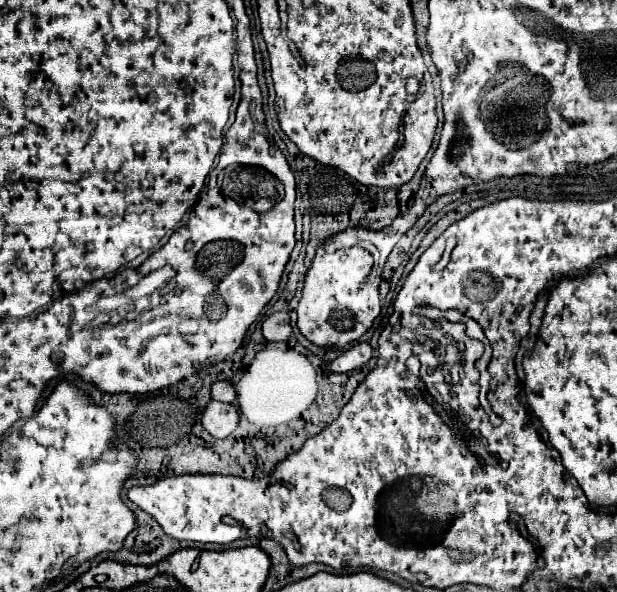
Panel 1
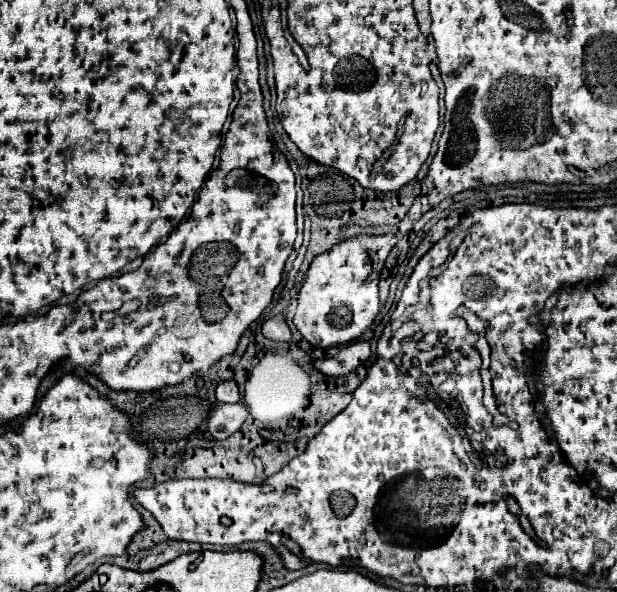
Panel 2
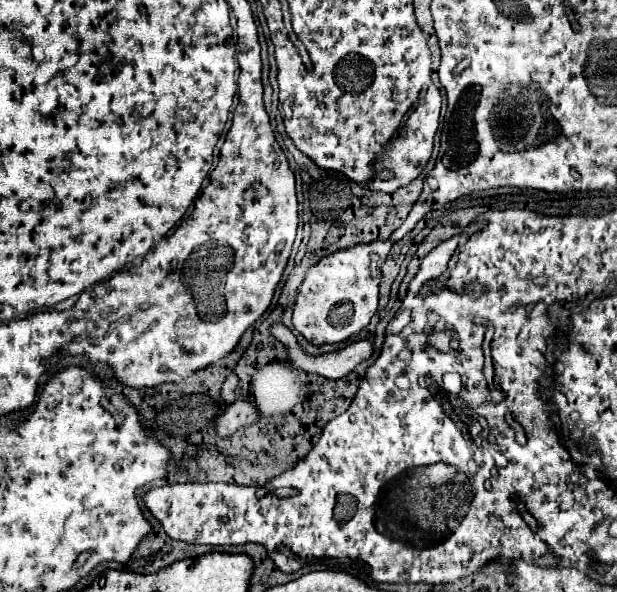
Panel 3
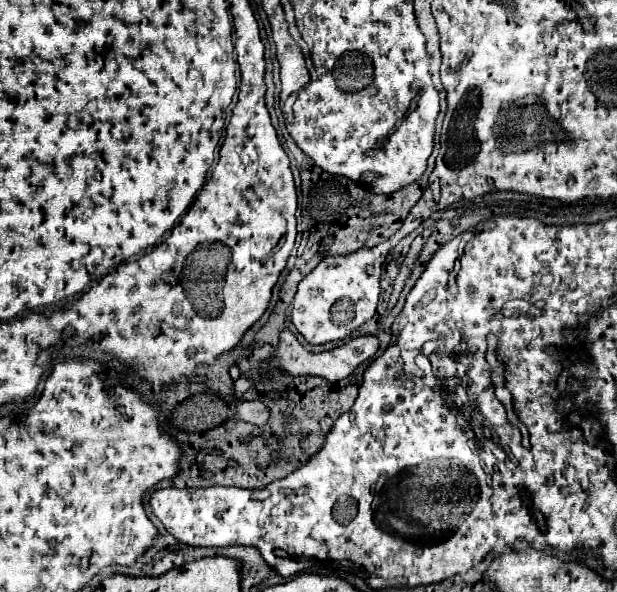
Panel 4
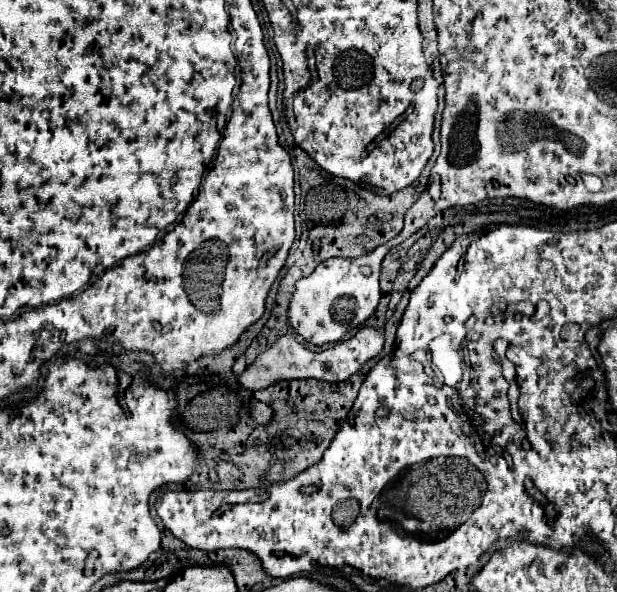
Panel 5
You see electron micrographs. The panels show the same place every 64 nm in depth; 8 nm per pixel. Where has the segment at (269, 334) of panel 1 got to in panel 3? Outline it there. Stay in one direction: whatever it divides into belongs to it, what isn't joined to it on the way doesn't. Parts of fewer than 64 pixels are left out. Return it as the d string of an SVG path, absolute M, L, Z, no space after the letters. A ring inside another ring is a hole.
M274 324L272 334L286 346L288 352L288 364L296 370L304 370L308 374L318 374L328 380L338 380L350 374L360 362L368 360L374 352L374 346L370 340L358 340L352 342L340 350L312 356L302 346L296 342L296 336L284 326L284 324Z

